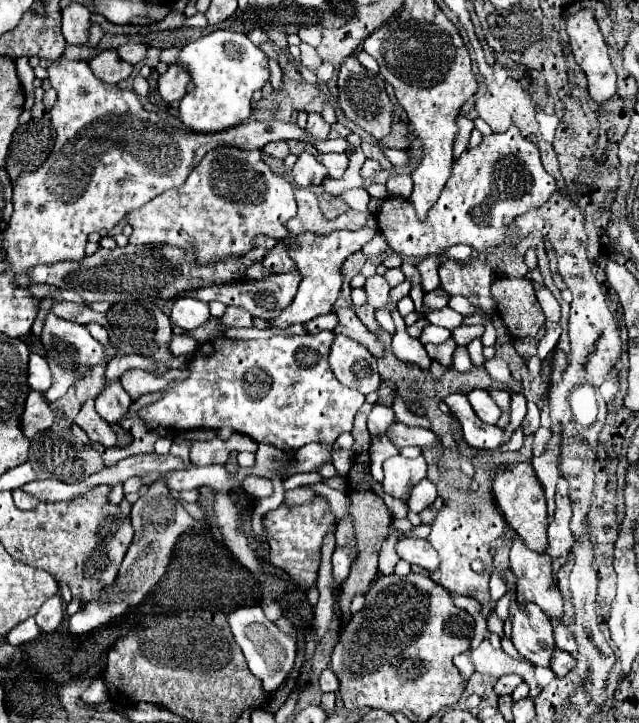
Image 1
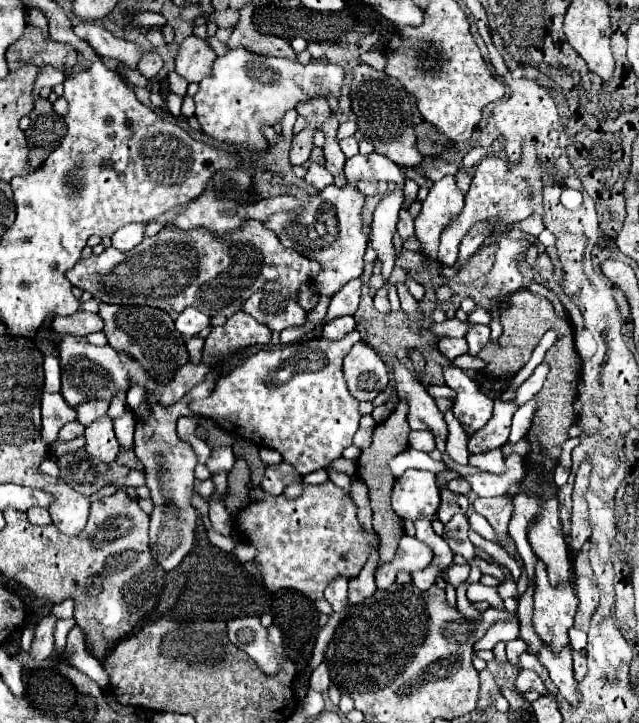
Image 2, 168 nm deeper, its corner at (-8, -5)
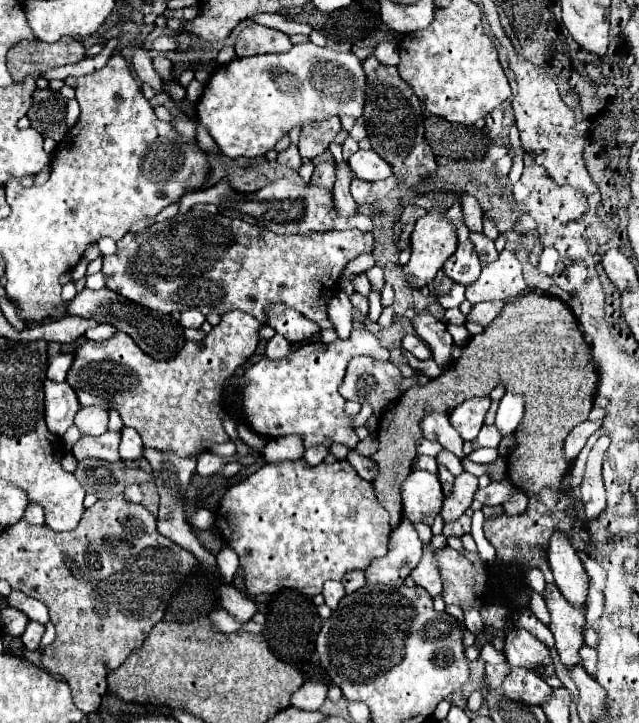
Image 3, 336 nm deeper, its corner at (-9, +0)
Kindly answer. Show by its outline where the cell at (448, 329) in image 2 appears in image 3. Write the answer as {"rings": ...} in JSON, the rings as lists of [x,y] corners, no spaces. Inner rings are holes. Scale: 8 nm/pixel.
{"rings":[[[478,303],[472,307],[468,321],[474,321],[474,323],[486,327],[502,313],[502,309],[504,309],[504,303]]]}

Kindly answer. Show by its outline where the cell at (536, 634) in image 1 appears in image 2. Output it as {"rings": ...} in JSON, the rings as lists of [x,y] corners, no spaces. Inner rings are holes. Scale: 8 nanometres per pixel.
{"rings":[[[547,642],[537,652],[539,662],[547,668],[551,680],[559,688],[559,692],[571,702],[577,704],[577,680],[573,678],[573,666],[571,666],[571,648],[563,648],[559,654],[551,650]]]}

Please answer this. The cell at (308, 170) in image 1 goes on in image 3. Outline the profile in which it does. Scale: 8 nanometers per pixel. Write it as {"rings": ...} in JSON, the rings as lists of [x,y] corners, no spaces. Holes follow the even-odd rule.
{"rings":[[[320,163],[314,169],[310,185],[318,185],[318,187],[324,187],[324,189],[332,191],[334,181],[336,181],[336,167],[330,165],[330,163]]]}

